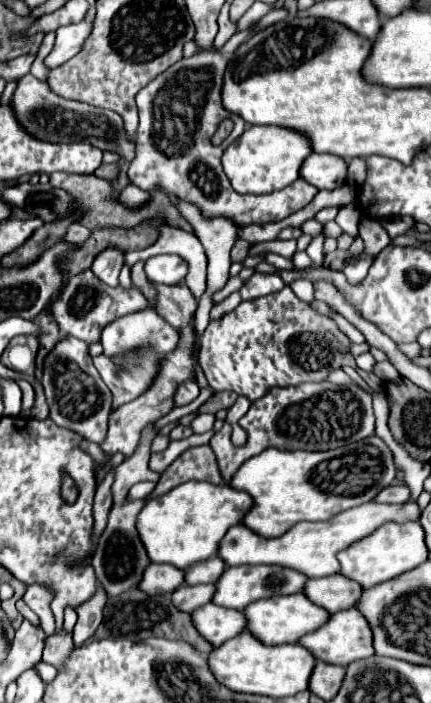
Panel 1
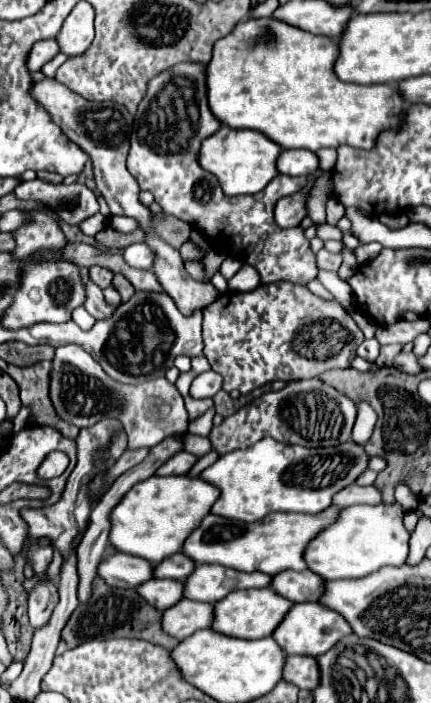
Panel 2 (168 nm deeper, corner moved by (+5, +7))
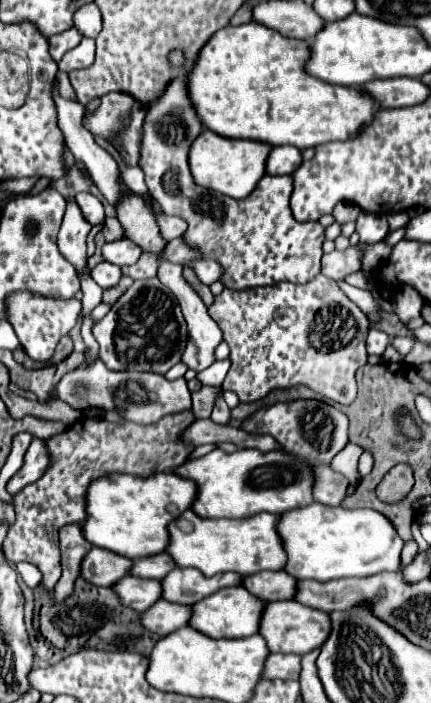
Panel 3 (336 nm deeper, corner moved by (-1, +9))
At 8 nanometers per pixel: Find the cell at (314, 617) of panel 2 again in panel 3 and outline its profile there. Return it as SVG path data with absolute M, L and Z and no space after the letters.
M297 601L265 603L263 617L259 621L259 635L265 639L271 653L295 653L305 655L325 643L331 633L331 619L319 609L305 607Z

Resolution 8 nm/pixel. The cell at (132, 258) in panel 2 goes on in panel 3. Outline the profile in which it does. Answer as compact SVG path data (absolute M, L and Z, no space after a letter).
M119 239L119 241L111 241L111 243L105 243L101 247L101 257L113 265L133 265L141 255L141 249L131 243L129 239Z

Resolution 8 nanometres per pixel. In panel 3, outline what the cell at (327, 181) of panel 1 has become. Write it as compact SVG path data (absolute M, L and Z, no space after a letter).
M291 145L273 147L267 157L267 175L291 175L301 165L301 151Z

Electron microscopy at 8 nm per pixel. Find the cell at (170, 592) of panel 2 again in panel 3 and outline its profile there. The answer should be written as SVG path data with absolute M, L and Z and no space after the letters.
M125 575L115 585L111 585L115 595L123 599L131 609L143 613L155 601L161 599L161 583L155 579L135 579L133 575Z

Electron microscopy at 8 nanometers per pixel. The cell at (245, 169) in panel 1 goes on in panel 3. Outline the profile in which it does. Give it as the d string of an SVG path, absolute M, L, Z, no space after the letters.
M203 131L189 151L189 167L193 181L205 189L213 189L227 197L243 199L255 189L257 181L265 175L265 161L269 151L271 145L261 141L225 139L221 135L215 135L213 131Z

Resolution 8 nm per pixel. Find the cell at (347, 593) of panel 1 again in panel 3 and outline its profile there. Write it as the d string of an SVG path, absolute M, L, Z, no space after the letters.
M279 569L279 571L259 571L251 577L243 577L241 585L261 601L281 601L293 599L297 581L283 569Z

